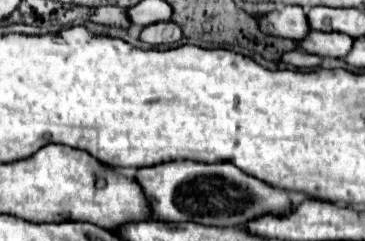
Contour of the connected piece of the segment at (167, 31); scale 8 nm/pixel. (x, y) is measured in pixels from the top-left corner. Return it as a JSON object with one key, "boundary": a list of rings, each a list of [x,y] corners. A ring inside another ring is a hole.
{"boundary":[[[156,22],[156,24],[144,26],[142,34],[140,34],[140,40],[148,42],[152,46],[172,44],[172,42],[178,42],[182,38],[184,38],[184,34],[182,34],[180,26],[174,22]]]}

